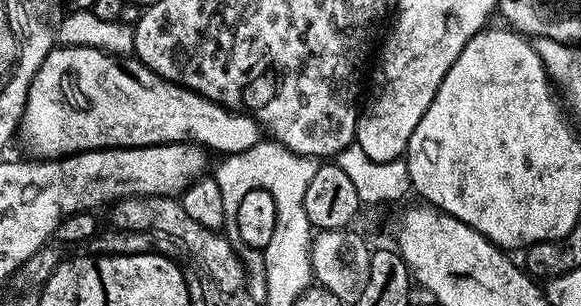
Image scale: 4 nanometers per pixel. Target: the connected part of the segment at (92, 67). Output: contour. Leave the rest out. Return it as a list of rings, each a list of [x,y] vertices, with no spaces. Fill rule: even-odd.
[[[68,45],[54,46],[49,52],[49,56],[39,65],[35,77],[29,86],[25,111],[21,115],[21,126],[19,128],[19,143],[30,151],[28,153],[34,160],[54,160],[62,159],[65,156],[77,155],[83,151],[99,151],[105,148],[117,147],[151,147],[167,143],[190,143],[210,152],[221,151],[222,156],[240,155],[248,153],[262,138],[263,131],[258,120],[248,113],[241,111],[230,111],[228,107],[219,105],[202,95],[196,95],[193,91],[188,91],[185,87],[180,87],[178,83],[168,83],[163,77],[159,77],[146,63],[142,63],[136,57],[118,57],[110,55],[107,51],[100,51],[94,47],[70,47]]]

